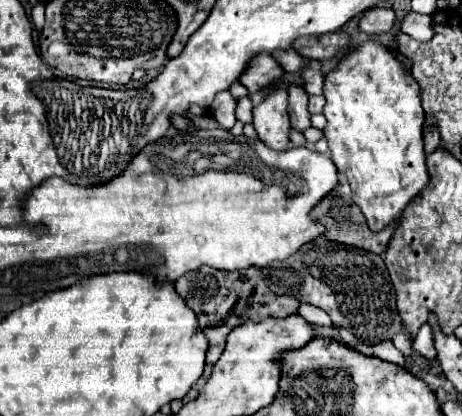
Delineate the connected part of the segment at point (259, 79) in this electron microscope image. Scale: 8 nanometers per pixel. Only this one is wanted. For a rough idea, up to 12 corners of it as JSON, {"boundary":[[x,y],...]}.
{"boundary":[[260,52],[240,76],[248,92],[278,80],[282,68],[268,52]]}

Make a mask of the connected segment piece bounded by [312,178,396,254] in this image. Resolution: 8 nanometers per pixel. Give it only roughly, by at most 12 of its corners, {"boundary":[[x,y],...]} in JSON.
{"boundary":[[346,178],[312,210],[328,240],[382,254],[396,228],[372,232]]}

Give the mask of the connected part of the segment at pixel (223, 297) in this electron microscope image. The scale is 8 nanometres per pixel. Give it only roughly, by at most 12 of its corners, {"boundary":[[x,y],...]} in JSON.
{"boundary":[[202,266],[176,280],[216,364],[232,328],[298,314],[258,268]]}

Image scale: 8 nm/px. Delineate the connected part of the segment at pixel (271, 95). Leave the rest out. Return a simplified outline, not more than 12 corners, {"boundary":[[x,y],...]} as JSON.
{"boundary":[[270,90],[254,128],[272,150],[288,148],[288,92]]}

